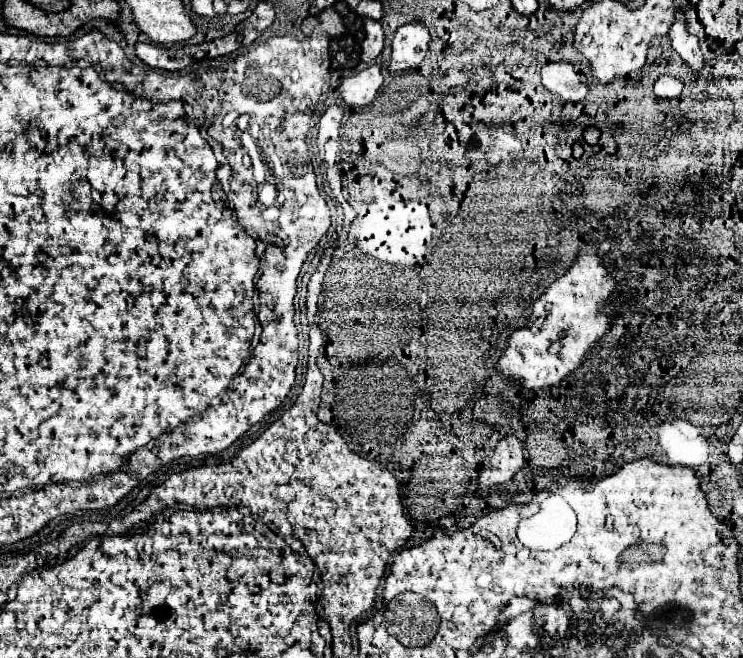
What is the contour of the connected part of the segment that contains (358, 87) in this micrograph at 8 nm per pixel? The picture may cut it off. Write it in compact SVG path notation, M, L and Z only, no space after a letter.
M376 64L376 66L370 66L366 70L358 72L356 76L344 78L342 84L340 84L340 94L342 94L342 98L348 106L350 104L366 106L376 98L382 82L384 82L382 66Z

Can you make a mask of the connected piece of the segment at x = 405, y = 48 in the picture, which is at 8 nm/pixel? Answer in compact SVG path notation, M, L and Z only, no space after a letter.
M414 22L400 26L392 40L392 56L388 70L402 72L416 68L428 52L428 42L430 42L430 32L424 24Z

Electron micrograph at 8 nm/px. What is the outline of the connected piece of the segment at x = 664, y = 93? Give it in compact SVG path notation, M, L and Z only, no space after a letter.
M660 76L654 84L654 94L660 98L676 98L684 90L684 82L674 76Z

